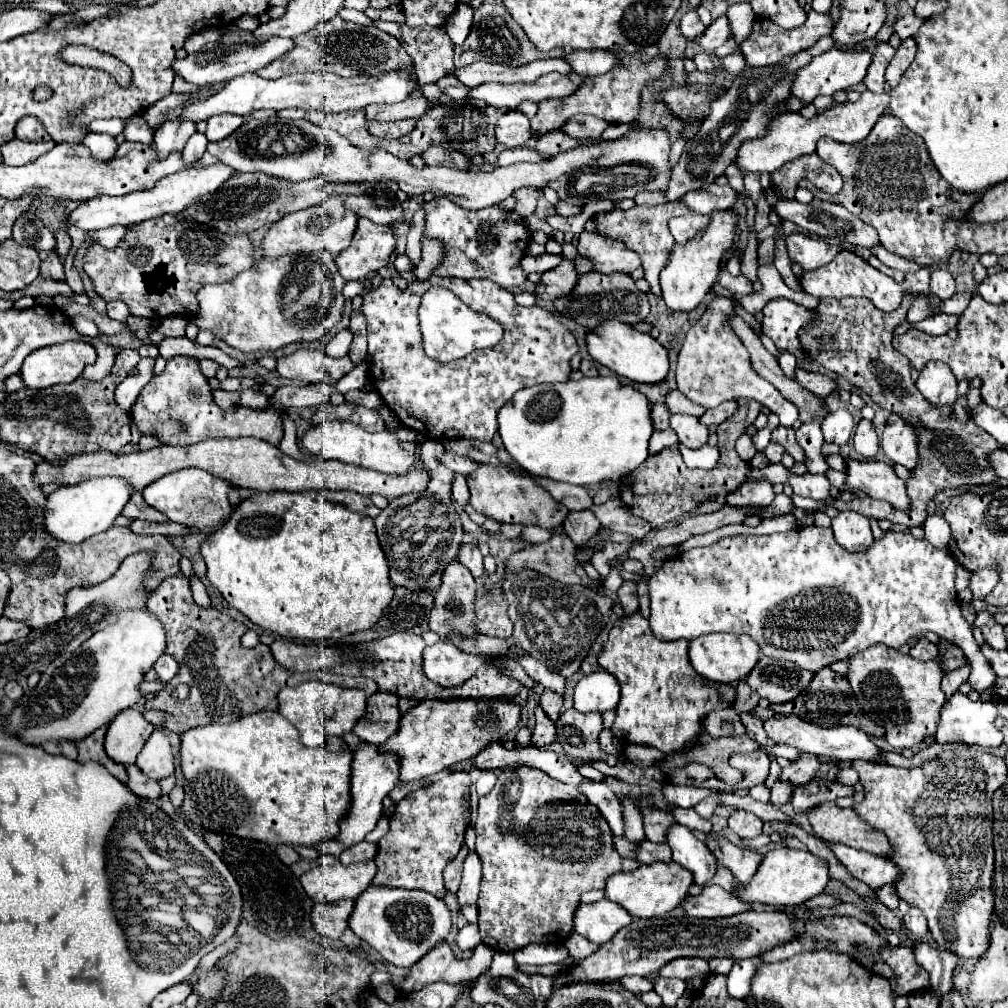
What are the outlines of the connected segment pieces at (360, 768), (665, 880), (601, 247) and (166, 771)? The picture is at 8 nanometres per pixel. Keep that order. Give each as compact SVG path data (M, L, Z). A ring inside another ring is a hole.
M358 742L354 748L352 762L352 808L348 816L340 822L338 840L344 842L346 848L364 840L364 836L374 830L376 822L382 818L382 800L392 792L392 788L400 780L400 758L396 754L380 754L380 748L370 742Z
M676 862L642 864L634 872L616 872L606 880L606 898L626 908L634 918L658 918L676 908L688 894L692 876Z
M582 232L578 240L578 252L590 256L594 260L594 270L602 274L618 272L632 272L640 268L640 258L636 252L624 248L622 244L614 244L612 240L596 234L596 232Z
M156 728L144 744L136 766L154 780L162 780L174 772L174 752L168 736L160 728Z

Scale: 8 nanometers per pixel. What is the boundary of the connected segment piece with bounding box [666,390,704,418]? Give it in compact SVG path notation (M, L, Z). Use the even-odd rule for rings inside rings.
M672 390L668 396L666 396L666 406L672 414L692 414L692 416L702 416L704 414L704 408L702 406L696 406L694 402L690 402L688 398L684 398L684 394L680 394L680 390Z

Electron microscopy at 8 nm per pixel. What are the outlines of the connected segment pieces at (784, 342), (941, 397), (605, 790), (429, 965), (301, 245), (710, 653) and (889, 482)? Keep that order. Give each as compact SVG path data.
M776 298L766 304L762 314L762 334L772 338L778 350L790 352L798 360L810 358L808 350L800 346L798 336L802 330L808 330L812 322L816 322L814 310L808 310L786 298Z
M928 362L916 380L922 396L932 404L954 404L958 398L958 382L942 362Z
M606 778L606 782L602 784L596 784L596 782L582 782L580 784L580 792L588 798L588 802L592 802L600 814L604 814L604 820L608 822L612 834L616 836L622 836L622 828L624 828L624 822L622 822L622 806L620 806L620 798L618 798L618 792L620 792L620 782L614 782L612 778Z
M442 942L434 950L430 950L424 958L420 958L416 966L410 968L410 974L406 976L402 988L406 992L416 992L432 982L446 982L454 986L468 984L476 980L480 974L488 972L492 956L494 956L492 948L478 944L470 960L456 960L450 944Z
M328 198L320 206L300 210L296 214L286 214L280 222L274 222L262 240L264 256L278 258L286 252L320 252L328 250L332 256L350 246L352 234L356 232L358 216L344 206L344 198Z
M706 634L700 638L694 638L690 642L690 664L692 668L714 682L738 682L742 678L748 676L748 672L756 666L756 662L760 660L760 648L756 646L756 642L752 642L752 638L748 636L736 636L736 634Z
M846 460L846 488L862 490L870 498L886 500L898 510L908 508L904 480L900 480L886 462Z

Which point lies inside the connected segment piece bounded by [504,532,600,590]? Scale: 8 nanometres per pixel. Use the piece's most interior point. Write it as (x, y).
(555, 558)

